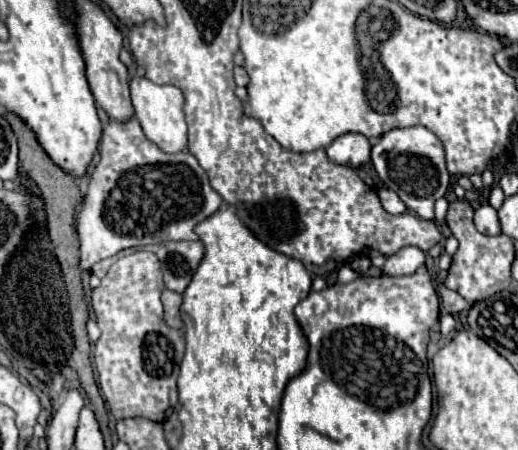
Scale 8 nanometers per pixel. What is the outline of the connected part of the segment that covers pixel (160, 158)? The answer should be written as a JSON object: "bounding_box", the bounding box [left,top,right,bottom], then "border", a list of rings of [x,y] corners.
{"bounding_box":[78,121,222,269],"border":[[[110,121],[100,141],[100,163],[92,171],[86,199],[78,211],[80,269],[116,255],[128,247],[166,241],[196,241],[196,223],[222,207],[222,197],[210,187],[206,171],[192,153],[162,153],[144,137],[140,123]]]}

